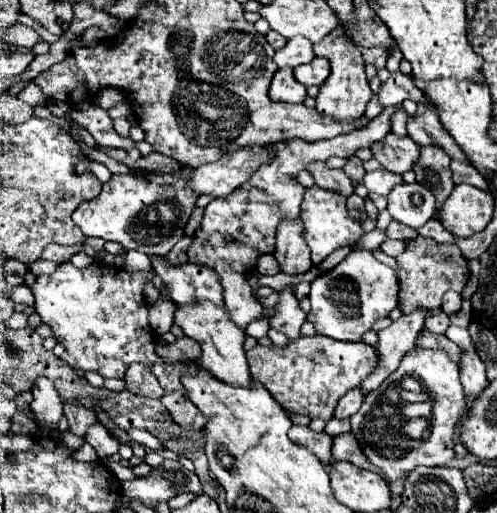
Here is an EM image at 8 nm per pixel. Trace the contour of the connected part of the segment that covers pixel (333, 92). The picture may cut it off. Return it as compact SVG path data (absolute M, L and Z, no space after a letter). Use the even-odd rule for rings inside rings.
M339 24L339 28L335 28L319 44L315 44L313 52L319 58L327 58L331 64L331 74L319 86L319 94L315 98L319 114L331 116L335 120L357 120L357 118L361 118L365 114L365 106L367 106L373 92L367 84L363 58L359 56L359 50L355 48L355 44L351 44L351 40L347 40L347 32L343 32L343 26Z

